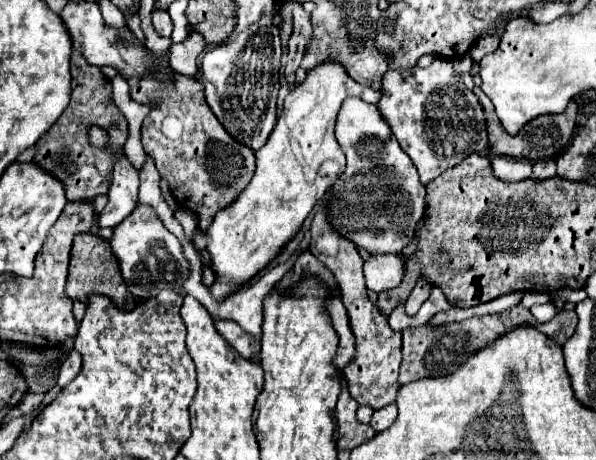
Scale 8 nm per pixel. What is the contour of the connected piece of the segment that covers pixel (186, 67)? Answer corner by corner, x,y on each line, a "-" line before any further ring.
192,31
182,43
178,45
172,45
170,47
170,65
176,73
182,73
182,75
194,75
196,73
196,59
200,55
207,43
203,36
196,31

